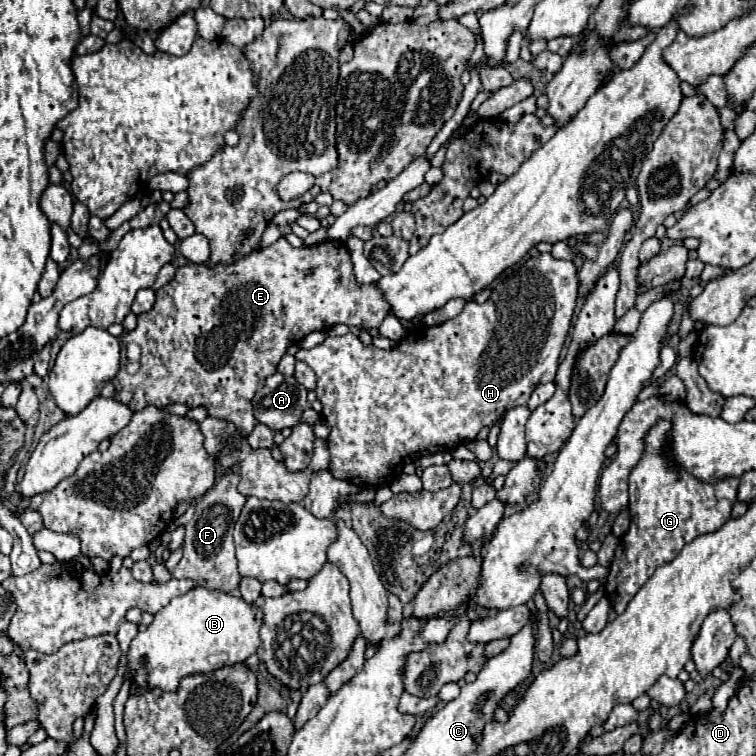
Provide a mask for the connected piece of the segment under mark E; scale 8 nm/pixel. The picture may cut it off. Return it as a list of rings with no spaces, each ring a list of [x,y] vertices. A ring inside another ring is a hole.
[[[279,238],[275,244],[271,244],[269,248],[263,248],[263,250],[253,250],[247,258],[243,260],[237,260],[237,262],[231,262],[231,264],[187,264],[183,268],[177,270],[175,278],[165,284],[161,290],[157,290],[157,302],[153,306],[151,312],[147,314],[141,314],[137,316],[137,328],[133,332],[125,332],[123,338],[121,338],[121,368],[117,372],[117,376],[111,380],[113,386],[115,386],[115,398],[129,406],[133,412],[139,412],[143,410],[145,406],[155,406],[155,408],[165,408],[167,404],[175,404],[175,402],[181,402],[181,404],[187,404],[189,408],[199,408],[203,406],[209,416],[215,416],[215,418],[223,418],[223,420],[229,420],[233,422],[235,426],[239,426],[243,430],[243,434],[249,434],[259,422],[257,418],[253,416],[253,406],[251,406],[251,400],[255,396],[255,392],[265,384],[265,378],[269,378],[271,374],[275,374],[275,366],[277,362],[281,360],[281,356],[287,352],[287,348],[291,344],[297,344],[301,342],[309,332],[315,332],[315,330],[323,330],[327,332],[329,328],[333,328],[335,324],[347,324],[347,326],[357,326],[357,328],[379,328],[383,318],[389,314],[389,306],[387,302],[383,302],[383,298],[379,298],[379,290],[375,290],[373,284],[369,286],[359,286],[355,276],[353,276],[353,264],[351,264],[351,256],[349,256],[349,250],[343,242],[321,242],[321,244],[315,244],[315,246],[307,246],[307,248],[293,248],[285,238]],[[307,268],[313,268],[313,276],[307,276],[305,270]],[[127,344],[139,344],[141,346],[141,360],[139,360],[139,370],[135,374],[129,374],[125,370],[125,364],[127,364]],[[159,366],[165,366],[165,374],[157,374],[155,368]]]

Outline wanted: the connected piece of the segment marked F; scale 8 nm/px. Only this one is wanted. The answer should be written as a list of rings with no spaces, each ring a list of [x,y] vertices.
[[[239,470],[233,474],[225,474],[207,494],[195,504],[195,514],[191,522],[185,526],[185,544],[183,544],[183,558],[179,560],[173,576],[191,580],[195,588],[209,588],[219,592],[233,592],[239,586],[239,572],[235,560],[235,546],[233,546],[233,526],[239,518],[241,508],[245,506],[245,496],[237,492],[239,484]]]

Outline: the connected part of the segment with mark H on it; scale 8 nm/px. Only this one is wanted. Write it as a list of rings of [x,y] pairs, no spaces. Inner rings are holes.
[[[541,252],[539,256],[531,256],[527,262],[525,262],[527,268],[517,268],[513,272],[513,276],[509,276],[505,282],[507,284],[501,284],[497,282],[493,286],[493,294],[489,296],[487,302],[483,304],[477,304],[477,302],[467,302],[463,312],[439,326],[423,326],[423,328],[417,328],[417,330],[411,330],[409,336],[397,346],[397,348],[391,348],[391,350],[381,350],[381,348],[375,348],[373,344],[363,344],[357,336],[353,336],[351,332],[345,334],[345,336],[327,336],[327,340],[315,348],[299,348],[299,352],[295,354],[297,360],[303,360],[309,364],[309,368],[317,374],[317,398],[321,400],[323,404],[323,412],[321,416],[325,418],[325,424],[329,426],[329,436],[327,436],[327,446],[329,446],[329,452],[331,452],[331,474],[339,480],[347,480],[359,488],[377,488],[377,486],[387,486],[391,482],[395,482],[399,478],[399,472],[403,470],[405,464],[425,456],[425,454],[433,454],[433,452],[439,452],[439,450],[445,450],[445,442],[447,442],[447,450],[453,450],[457,448],[459,444],[463,444],[465,440],[473,440],[479,430],[483,426],[493,426],[495,422],[503,420],[503,416],[507,414],[507,410],[515,408],[515,406],[525,406],[531,392],[543,382],[543,376],[545,376],[545,382],[553,382],[555,380],[555,372],[557,372],[557,366],[559,366],[559,354],[561,354],[561,348],[565,344],[565,338],[569,334],[569,328],[571,328],[571,318],[573,318],[573,310],[575,310],[575,300],[577,300],[577,268],[571,260],[555,260],[551,256],[551,252]]]

